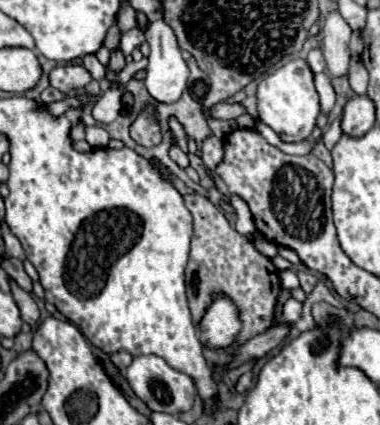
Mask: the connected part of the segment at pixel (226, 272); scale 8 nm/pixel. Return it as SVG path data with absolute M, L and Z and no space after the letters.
M188 194L184 196L184 202L194 216L192 252L186 266L186 294L194 324L200 324L200 316L204 316L204 308L212 304L212 296L216 296L216 292L224 292L224 296L228 296L236 304L236 308L240 308L240 336L236 336L232 348L216 350L226 360L226 356L232 354L236 346L266 332L272 326L274 306L282 290L278 270L268 256L256 250L254 242L248 236L236 232L236 228L228 224L224 212L206 196Z

